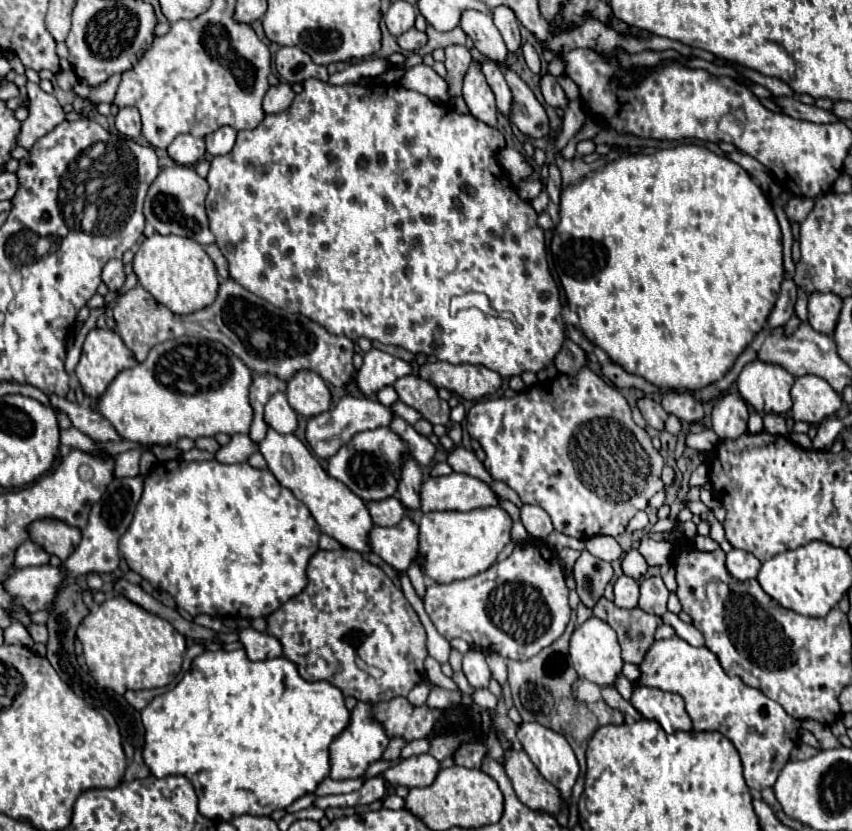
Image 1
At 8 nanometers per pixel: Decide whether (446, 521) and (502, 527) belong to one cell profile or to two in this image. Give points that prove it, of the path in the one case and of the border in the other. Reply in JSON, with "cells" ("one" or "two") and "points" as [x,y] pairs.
{"cells":"one","points":[[474,528],[483,519]]}

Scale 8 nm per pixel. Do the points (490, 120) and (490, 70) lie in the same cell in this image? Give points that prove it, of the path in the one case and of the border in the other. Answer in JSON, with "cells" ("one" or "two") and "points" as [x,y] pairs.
{"cells":"two","points":[[480,63],[481,72],[495,95],[498,112]]}

